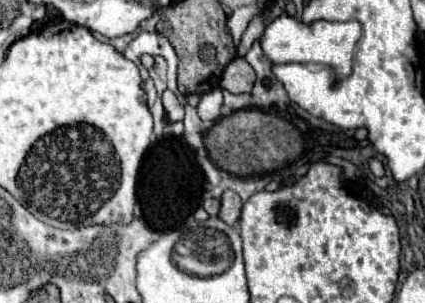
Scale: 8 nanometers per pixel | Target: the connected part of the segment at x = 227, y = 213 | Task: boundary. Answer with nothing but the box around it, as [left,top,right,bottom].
[219,190,243,226]

